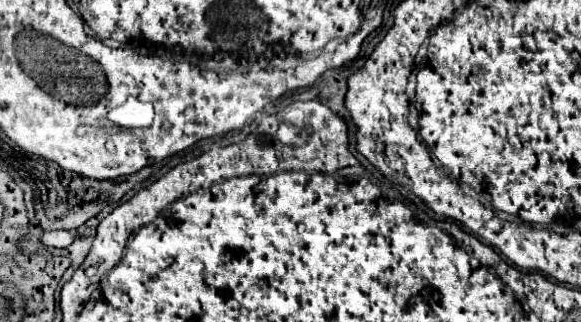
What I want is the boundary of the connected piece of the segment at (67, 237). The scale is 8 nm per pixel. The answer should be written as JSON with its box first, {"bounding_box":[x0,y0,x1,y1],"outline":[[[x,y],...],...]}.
{"bounding_box":[42,230,76,248],"outline":[[[52,230],[42,234],[42,244],[50,248],[68,248],[74,240],[76,240],[76,234],[68,230]]]}

